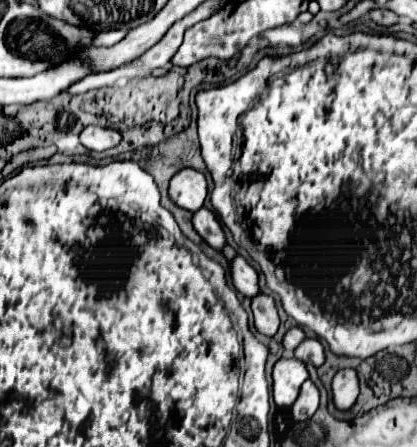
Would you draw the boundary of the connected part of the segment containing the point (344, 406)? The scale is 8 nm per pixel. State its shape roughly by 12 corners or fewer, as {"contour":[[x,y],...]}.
{"contour":[[351,368],[333,378],[337,410],[349,410],[359,396],[359,378]]}

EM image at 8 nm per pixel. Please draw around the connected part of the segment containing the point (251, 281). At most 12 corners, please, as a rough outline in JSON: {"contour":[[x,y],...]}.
{"contour":[[243,256],[233,260],[233,284],[247,298],[261,294],[259,274]]}

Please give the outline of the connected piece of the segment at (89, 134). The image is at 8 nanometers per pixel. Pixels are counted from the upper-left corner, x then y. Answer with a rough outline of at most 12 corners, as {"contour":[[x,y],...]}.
{"contour":[[87,126],[81,144],[103,152],[121,142],[117,130]]}

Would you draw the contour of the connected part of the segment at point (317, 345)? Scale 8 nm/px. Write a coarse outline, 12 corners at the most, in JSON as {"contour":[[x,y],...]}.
{"contour":[[307,338],[297,346],[295,358],[309,360],[319,368],[325,350],[317,338]]}

